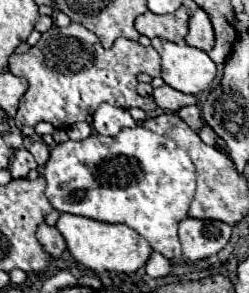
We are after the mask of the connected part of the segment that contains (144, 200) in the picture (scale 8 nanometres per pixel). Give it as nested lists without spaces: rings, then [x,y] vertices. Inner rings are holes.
[[[143,125],[123,129],[113,137],[91,133],[83,141],[65,141],[53,147],[47,165],[43,167],[47,179],[47,199],[59,213],[73,213],[103,223],[123,223],[135,229],[155,251],[167,259],[183,257],[177,227],[187,217],[189,205],[195,195],[195,165],[191,157],[175,145],[169,137],[157,135]]]

